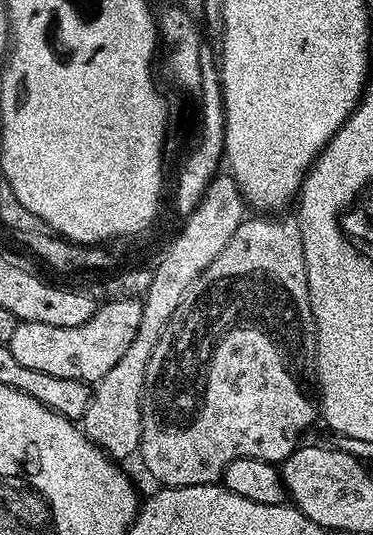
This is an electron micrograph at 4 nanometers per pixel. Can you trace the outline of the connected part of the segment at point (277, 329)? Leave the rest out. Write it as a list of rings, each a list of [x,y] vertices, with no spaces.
[[[251,217],[245,218],[240,223],[234,235],[230,237],[230,241],[226,243],[226,247],[222,249],[218,257],[215,257],[207,269],[201,273],[192,288],[186,293],[185,299],[178,309],[174,312],[172,319],[166,325],[165,332],[162,333],[161,339],[157,343],[157,347],[153,349],[153,355],[149,359],[148,368],[145,375],[144,399],[141,401],[141,441],[138,450],[138,458],[144,462],[144,467],[157,479],[157,484],[165,487],[189,487],[190,485],[210,485],[211,483],[220,483],[224,478],[224,470],[226,465],[230,465],[230,461],[238,461],[238,457],[250,457],[251,459],[261,459],[273,465],[283,463],[286,457],[290,457],[290,453],[294,453],[298,444],[301,442],[300,434],[311,425],[315,419],[318,419],[318,399],[314,394],[314,368],[316,365],[316,322],[312,316],[310,309],[310,297],[308,296],[308,266],[304,260],[302,253],[302,233],[300,225],[295,218],[280,219],[284,217]]]

